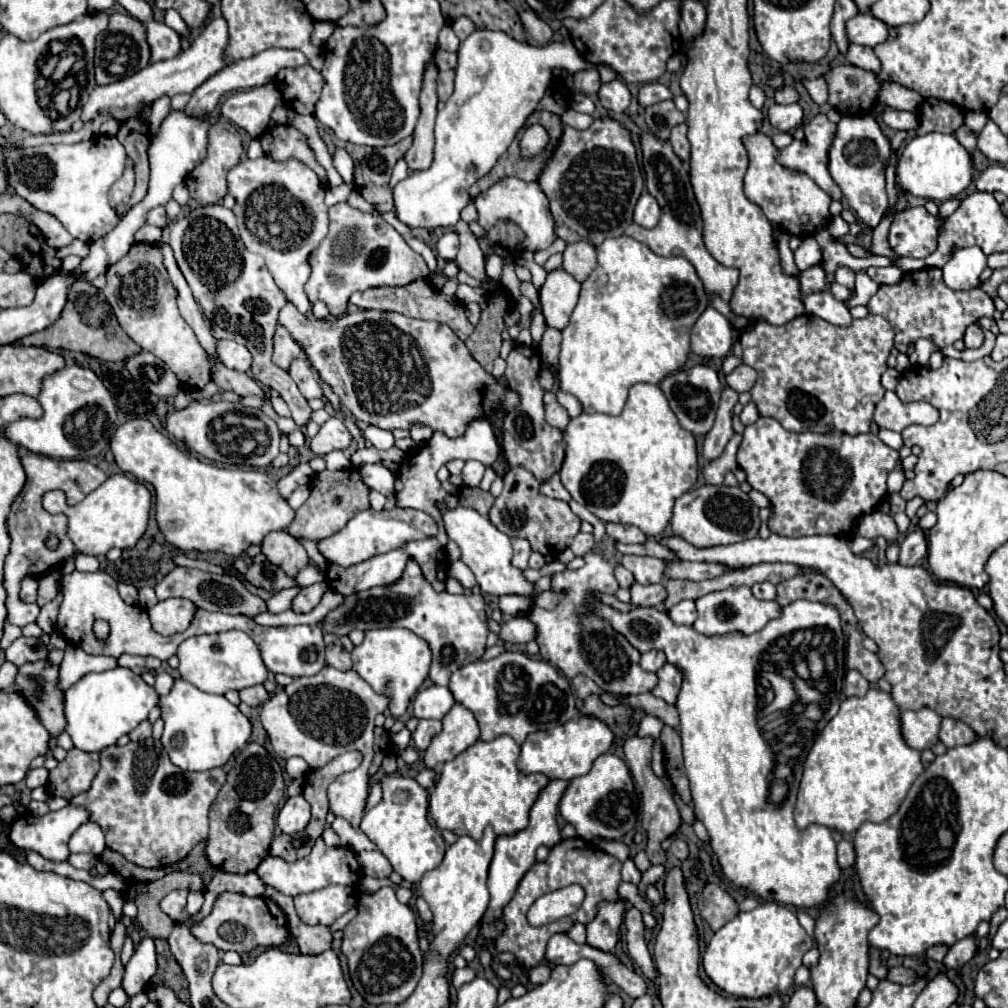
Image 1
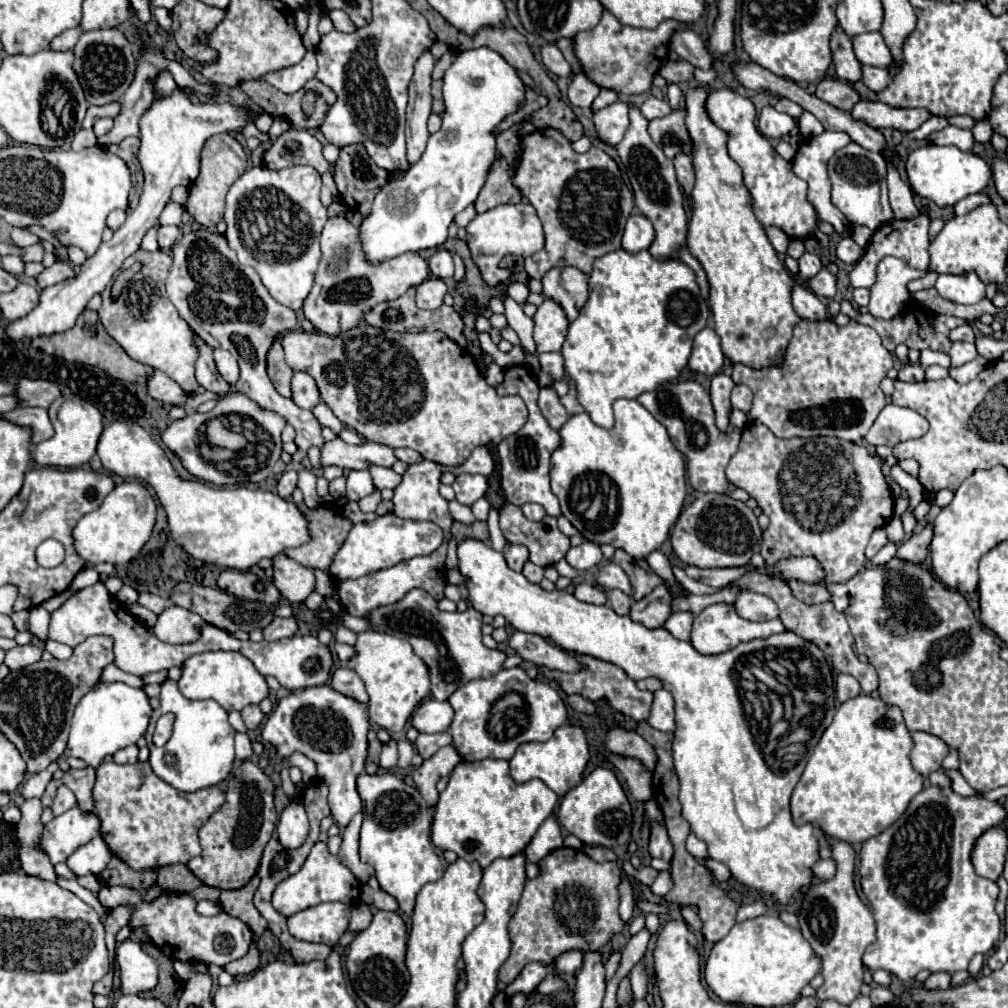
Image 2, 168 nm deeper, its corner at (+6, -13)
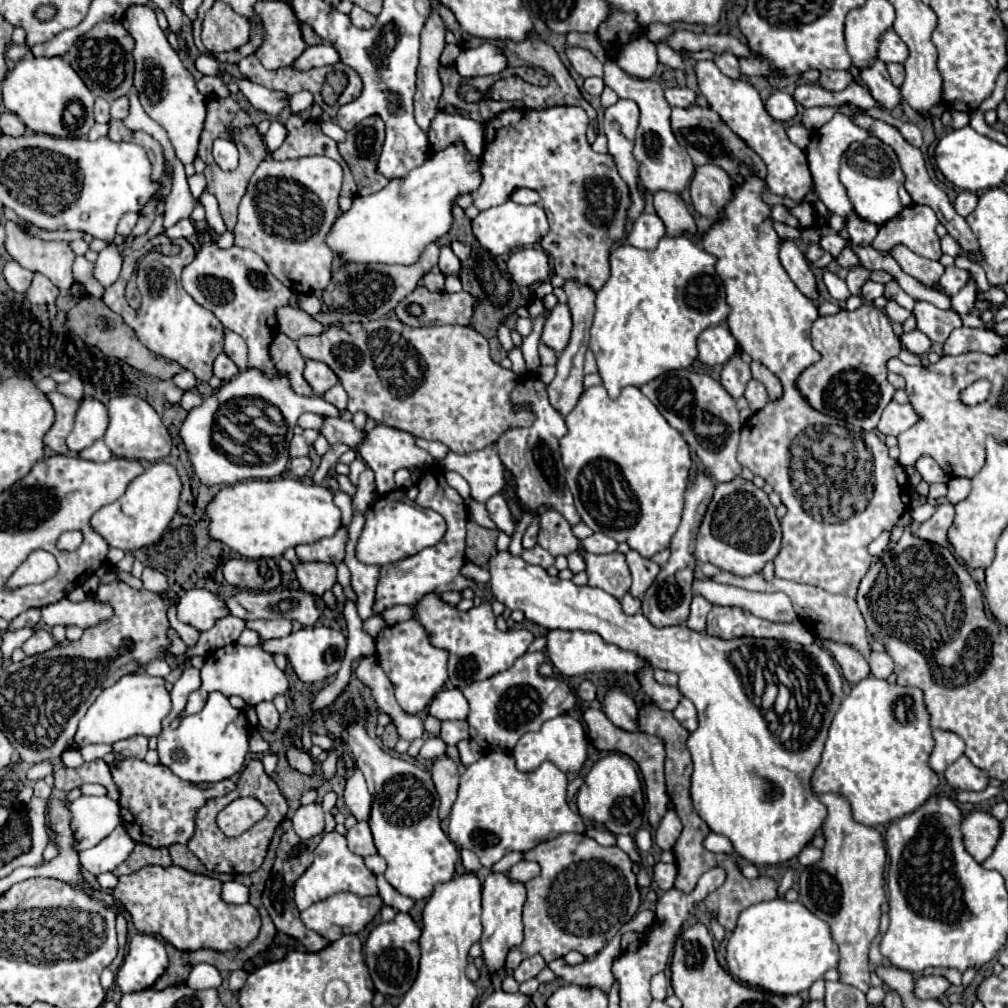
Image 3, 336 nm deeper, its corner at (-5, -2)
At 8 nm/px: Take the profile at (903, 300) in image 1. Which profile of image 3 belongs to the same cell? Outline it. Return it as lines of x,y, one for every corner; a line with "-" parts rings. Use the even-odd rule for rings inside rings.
854,266
850,270
846,283
852,295
860,295
862,285
870,279
870,271
863,266

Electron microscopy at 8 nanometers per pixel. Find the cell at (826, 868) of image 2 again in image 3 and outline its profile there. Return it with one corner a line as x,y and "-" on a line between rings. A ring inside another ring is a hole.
807,845
807,847
799,853
799,863
801,863
803,867
813,865
813,863
817,863
819,859
821,859
821,849
815,849
813,845

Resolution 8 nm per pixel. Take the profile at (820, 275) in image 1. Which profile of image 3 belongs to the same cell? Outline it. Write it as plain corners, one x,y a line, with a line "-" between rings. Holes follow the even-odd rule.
845,247
843,251
841,251
841,255
837,257
837,263
841,265
841,267
853,267
853,265
859,265
859,257
857,257
857,253
853,251
853,247

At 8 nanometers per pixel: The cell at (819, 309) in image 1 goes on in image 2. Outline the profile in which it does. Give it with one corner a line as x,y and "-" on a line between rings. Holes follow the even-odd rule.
796,284
792,290
792,304
802,320
826,320
826,306
810,290

